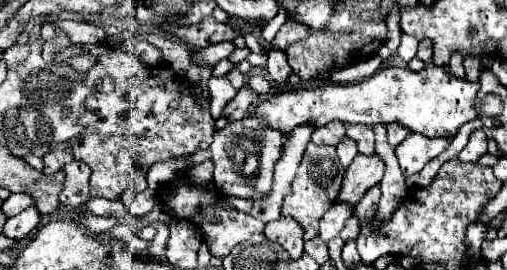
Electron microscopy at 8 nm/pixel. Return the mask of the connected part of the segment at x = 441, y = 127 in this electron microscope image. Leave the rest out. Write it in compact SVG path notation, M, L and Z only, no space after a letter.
M428 64L420 72L412 72L410 68L400 66L388 66L362 80L360 84L324 84L312 90L300 88L276 92L268 100L260 102L252 114L256 118L266 118L266 126L280 130L284 136L290 134L296 126L304 126L304 122L314 122L314 126L320 128L332 120L368 126L388 126L392 122L398 122L410 132L418 132L424 136L454 136L464 122L478 116L478 112L474 110L476 92L478 84L460 80L446 68L434 64Z

